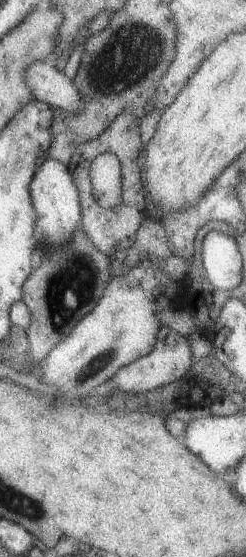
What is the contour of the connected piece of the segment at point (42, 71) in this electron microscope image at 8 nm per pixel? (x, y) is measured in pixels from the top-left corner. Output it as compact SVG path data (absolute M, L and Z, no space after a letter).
M50 61L31 63L26 70L26 83L38 101L74 115L84 111L84 100L75 81Z

